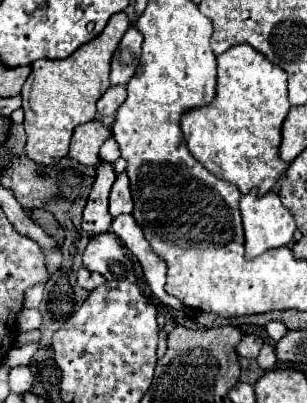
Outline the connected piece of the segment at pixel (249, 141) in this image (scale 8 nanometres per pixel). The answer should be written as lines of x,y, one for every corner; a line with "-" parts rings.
235,45
217,57
215,99
205,107
187,109
181,115
181,129
191,155
207,171
233,183
243,195
251,189
265,195
287,169
277,149
281,143
281,125
289,109
287,73
269,63
251,45

